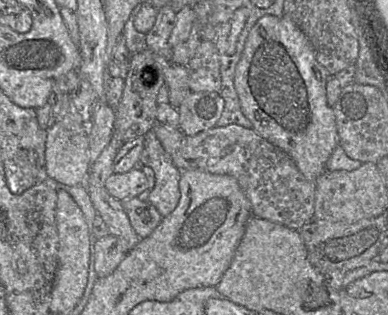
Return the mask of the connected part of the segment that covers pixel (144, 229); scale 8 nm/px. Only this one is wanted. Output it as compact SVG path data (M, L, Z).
M144 196L120 202L128 215L131 226L141 239L150 236L163 219L159 211Z

